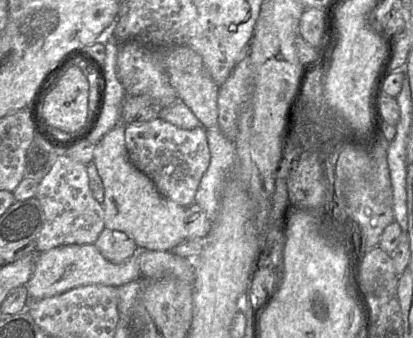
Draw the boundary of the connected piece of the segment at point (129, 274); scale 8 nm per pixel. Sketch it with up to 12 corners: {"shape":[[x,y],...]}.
{"shape":[[94,244],[37,252],[30,301],[141,278],[137,253],[120,264]]}

